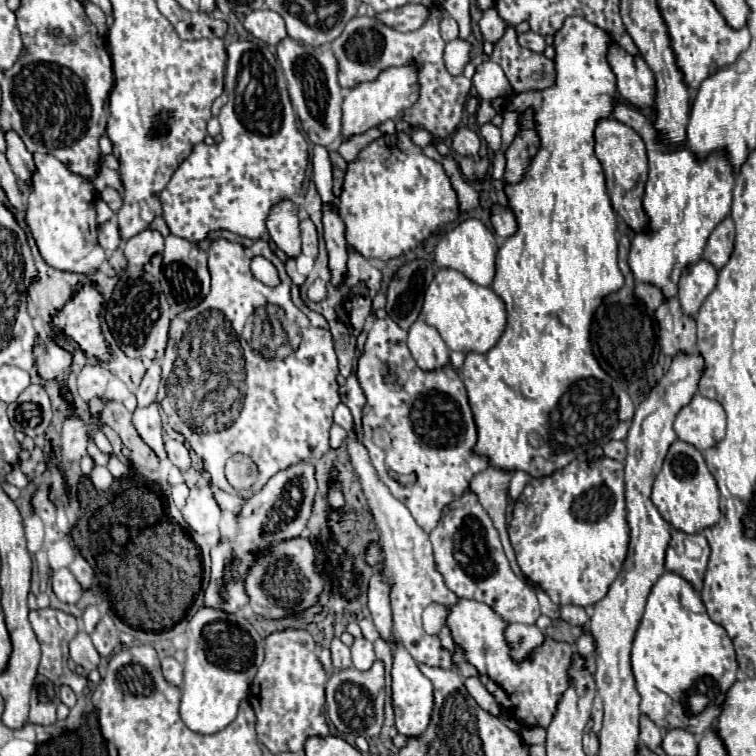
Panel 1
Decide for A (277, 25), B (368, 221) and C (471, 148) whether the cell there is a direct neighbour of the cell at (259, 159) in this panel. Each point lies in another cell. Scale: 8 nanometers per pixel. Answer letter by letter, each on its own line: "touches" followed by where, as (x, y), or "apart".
A: touches (262, 42)
B: apart
C: apart

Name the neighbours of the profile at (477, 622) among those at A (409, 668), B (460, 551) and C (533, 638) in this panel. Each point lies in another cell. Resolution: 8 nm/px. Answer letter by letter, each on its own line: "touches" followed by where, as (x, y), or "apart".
A: apart
B: touches (486, 606)
C: touches (509, 648)

